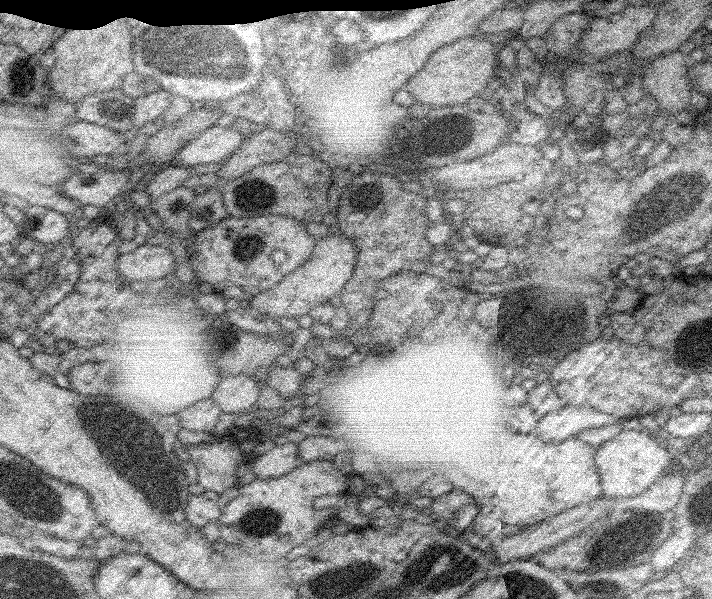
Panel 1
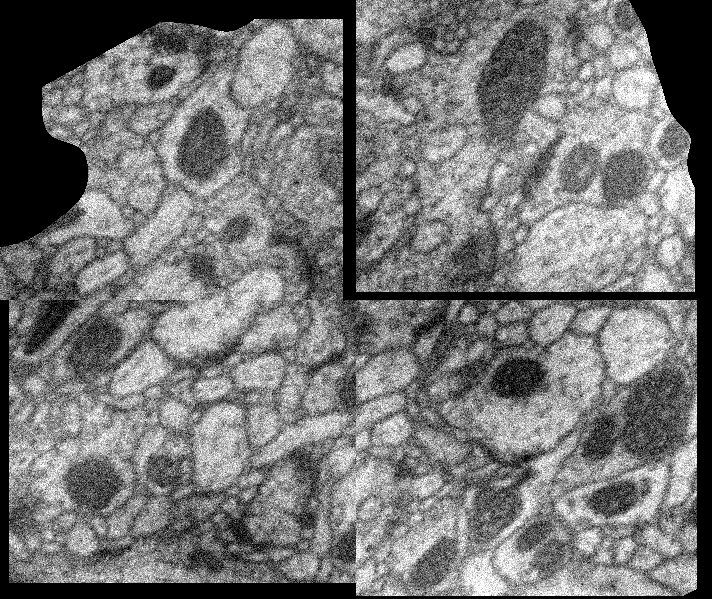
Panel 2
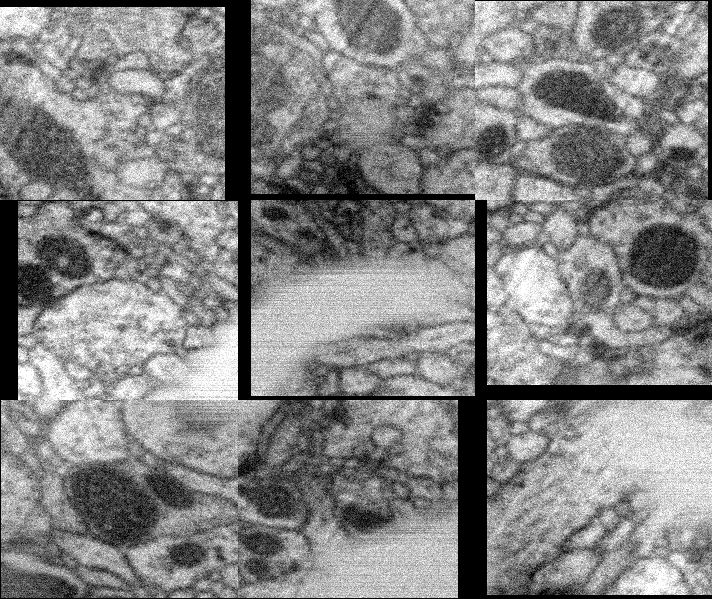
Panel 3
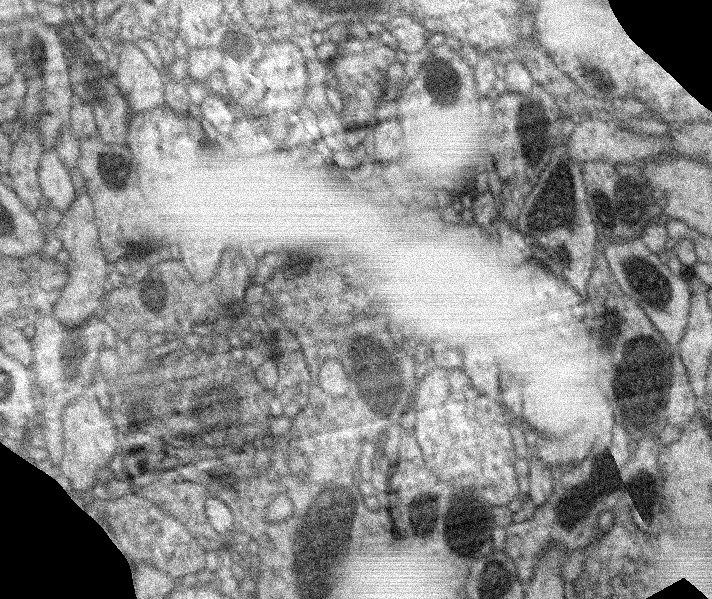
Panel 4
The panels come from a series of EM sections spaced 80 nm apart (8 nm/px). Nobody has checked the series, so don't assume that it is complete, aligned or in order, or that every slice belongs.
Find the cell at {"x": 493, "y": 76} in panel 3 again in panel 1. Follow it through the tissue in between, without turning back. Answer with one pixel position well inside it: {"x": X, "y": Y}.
{"x": 211, "y": 147}

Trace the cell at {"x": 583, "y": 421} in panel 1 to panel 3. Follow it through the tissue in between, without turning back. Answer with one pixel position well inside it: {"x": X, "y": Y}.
{"x": 174, "y": 370}

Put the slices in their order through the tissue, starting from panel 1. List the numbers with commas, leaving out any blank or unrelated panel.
1, 4, 2, 3

